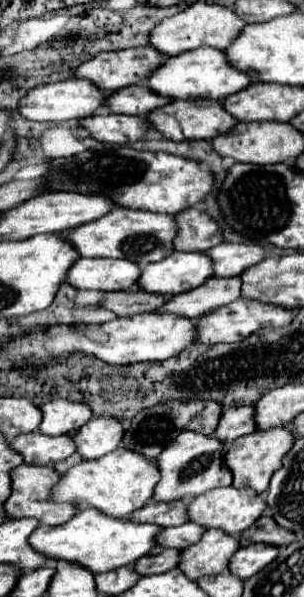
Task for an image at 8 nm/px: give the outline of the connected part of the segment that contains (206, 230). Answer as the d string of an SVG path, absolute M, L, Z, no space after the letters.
M192 207L176 215L178 235L176 235L176 251L208 251L220 245L222 227L204 211Z

